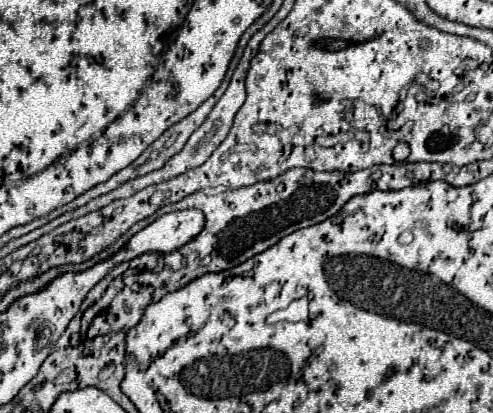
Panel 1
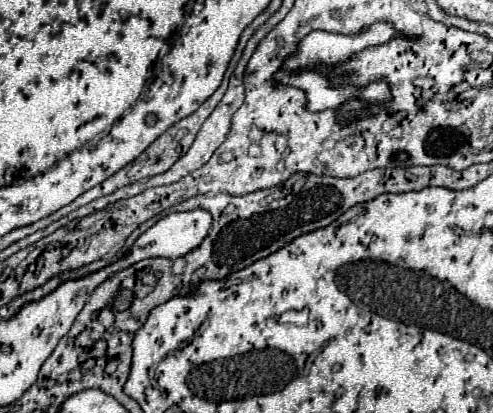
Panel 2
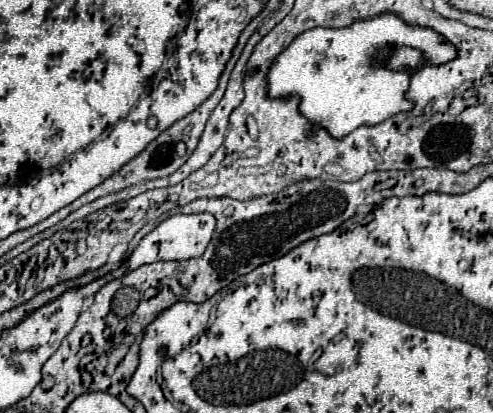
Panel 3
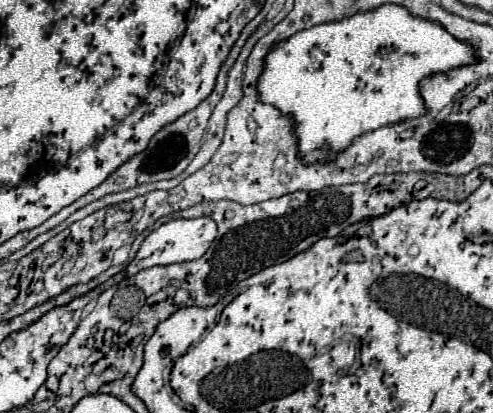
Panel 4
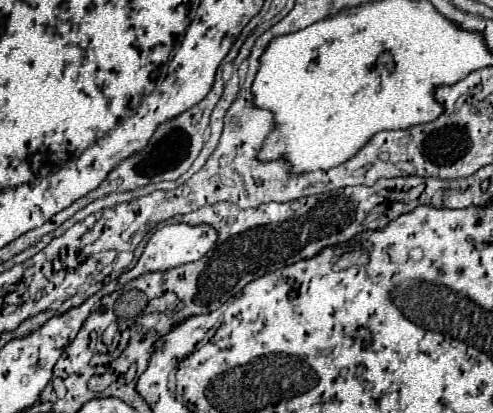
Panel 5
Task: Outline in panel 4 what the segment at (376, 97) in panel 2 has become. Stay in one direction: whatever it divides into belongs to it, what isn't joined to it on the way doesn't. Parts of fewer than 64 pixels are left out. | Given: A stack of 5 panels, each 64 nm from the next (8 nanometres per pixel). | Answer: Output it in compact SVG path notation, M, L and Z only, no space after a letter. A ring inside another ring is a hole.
M386 4L340 22L300 30L288 40L280 42L266 56L266 68L258 80L258 92L262 102L272 104L284 114L292 116L298 136L298 150L308 162L330 162L330 154L344 150L360 132L370 132L384 124L394 124L424 114L426 108L418 94L418 82L424 76L472 62L476 62L474 50L444 32L440 24L410 16L406 8L396 4Z

